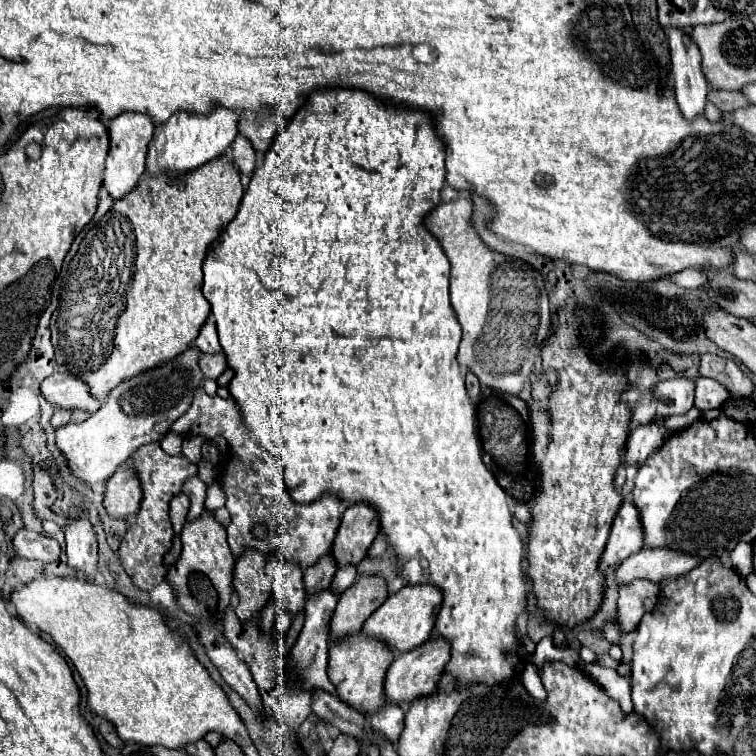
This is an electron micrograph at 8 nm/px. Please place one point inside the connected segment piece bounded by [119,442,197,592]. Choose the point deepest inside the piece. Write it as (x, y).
(148, 539)

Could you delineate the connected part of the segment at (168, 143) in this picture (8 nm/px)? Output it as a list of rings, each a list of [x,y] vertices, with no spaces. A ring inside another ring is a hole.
[[[213,106],[209,114],[195,114],[185,110],[175,112],[167,122],[155,128],[153,140],[149,144],[145,174],[167,172],[169,176],[179,176],[221,156],[237,136],[237,118],[239,116],[225,106]]]

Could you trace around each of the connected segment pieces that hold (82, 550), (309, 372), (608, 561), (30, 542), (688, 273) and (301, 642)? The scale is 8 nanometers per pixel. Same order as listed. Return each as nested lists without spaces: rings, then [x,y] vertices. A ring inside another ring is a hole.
[[[87,514],[73,516],[67,522],[67,526],[65,526],[65,542],[67,542],[69,564],[73,568],[77,568],[79,572],[87,572],[93,578],[97,574],[97,538],[95,538],[95,530],[93,530],[93,524],[89,522]]]
[[[323,88],[323,90],[315,90],[313,94],[309,94],[305,106],[301,106],[293,114],[293,118],[277,132],[273,144],[263,154],[261,164],[253,170],[253,178],[249,180],[249,186],[247,186],[247,190],[245,190],[245,194],[241,198],[241,204],[239,204],[239,210],[235,214],[235,218],[225,226],[225,230],[219,234],[219,238],[213,242],[213,246],[207,250],[207,258],[203,262],[203,276],[205,276],[203,294],[209,300],[211,314],[215,316],[215,322],[217,322],[221,348],[225,350],[225,356],[229,358],[229,366],[235,370],[235,378],[229,384],[229,392],[237,400],[237,404],[241,408],[241,414],[243,414],[243,422],[251,430],[253,438],[267,452],[271,452],[271,454],[275,454],[275,456],[281,458],[285,482],[287,482],[287,488],[289,488],[293,500],[305,504],[309,500],[317,500],[323,492],[333,492],[345,504],[369,502],[371,506],[375,506],[375,510],[379,512],[381,526],[383,526],[383,532],[385,532],[389,544],[397,550],[399,556],[407,558],[405,568],[401,572],[401,576],[405,578],[405,582],[407,584],[435,584],[435,586],[439,586],[443,590],[443,604],[441,604],[441,612],[439,612],[435,630],[437,630],[439,636],[445,636],[445,638],[451,640],[451,662],[447,664],[445,672],[453,674],[459,680],[459,684],[473,682],[473,680],[497,684],[497,682],[513,678],[515,670],[521,666],[521,658],[517,654],[517,650],[521,646],[519,636],[517,636],[517,618],[521,616],[521,612],[525,612],[525,606],[527,606],[525,604],[527,602],[527,588],[525,588],[527,578],[525,578],[525,570],[523,570],[523,542],[519,538],[519,532],[511,524],[511,510],[509,510],[507,496],[505,496],[503,488],[497,484],[493,472],[481,460],[483,452],[481,452],[481,442],[479,442],[479,434],[477,434],[475,404],[467,396],[465,378],[461,376],[461,368],[457,364],[457,348],[459,348],[459,342],[461,342],[461,324],[459,324],[459,320],[455,316],[455,310],[451,306],[451,300],[449,300],[449,270],[451,270],[451,264],[449,264],[449,260],[447,260],[447,256],[445,256],[445,252],[441,248],[441,242],[425,226],[425,216],[441,202],[441,188],[443,188],[445,176],[447,176],[443,160],[445,160],[445,144],[439,138],[439,134],[435,130],[435,124],[433,124],[433,118],[431,118],[429,112],[409,110],[409,108],[399,108],[399,106],[387,106],[381,100],[373,98],[373,94],[365,94],[363,90],[355,90],[355,88],[349,88],[349,90],[347,88]]]
[[[623,500],[613,520],[613,530],[601,556],[601,566],[615,566],[623,562],[623,558],[627,558],[629,554],[639,552],[641,548],[643,548],[643,526],[639,510],[631,500]]]
[[[19,530],[15,540],[15,550],[23,558],[31,560],[43,560],[43,562],[53,562],[61,554],[61,546],[55,538],[51,538],[45,532],[31,532],[31,530]]]
[[[687,268],[683,272],[677,272],[673,276],[669,276],[671,282],[683,286],[683,288],[703,288],[707,284],[707,272],[703,268]]]
[[[333,586],[305,598],[305,624],[303,624],[303,630],[291,652],[291,670],[303,678],[303,686],[321,688],[333,696],[337,696],[337,690],[327,678],[327,648],[329,648],[329,640],[331,640],[329,624],[331,624],[335,604],[337,604],[337,594],[333,592]]]

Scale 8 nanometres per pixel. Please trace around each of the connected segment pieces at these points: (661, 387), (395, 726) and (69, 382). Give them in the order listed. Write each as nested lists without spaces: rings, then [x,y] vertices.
[[[677,376],[667,382],[659,382],[655,388],[657,398],[657,418],[667,418],[673,414],[685,414],[693,408],[695,400],[695,380]]]
[[[385,702],[371,716],[369,726],[373,726],[373,730],[381,730],[395,744],[395,738],[399,738],[399,734],[403,730],[403,720],[405,720],[405,712],[401,710],[401,706],[393,704],[393,702]]]
[[[57,372],[45,378],[41,384],[41,392],[55,406],[67,410],[81,408],[81,410],[95,412],[101,406],[101,400],[91,394],[89,384],[71,372]]]

